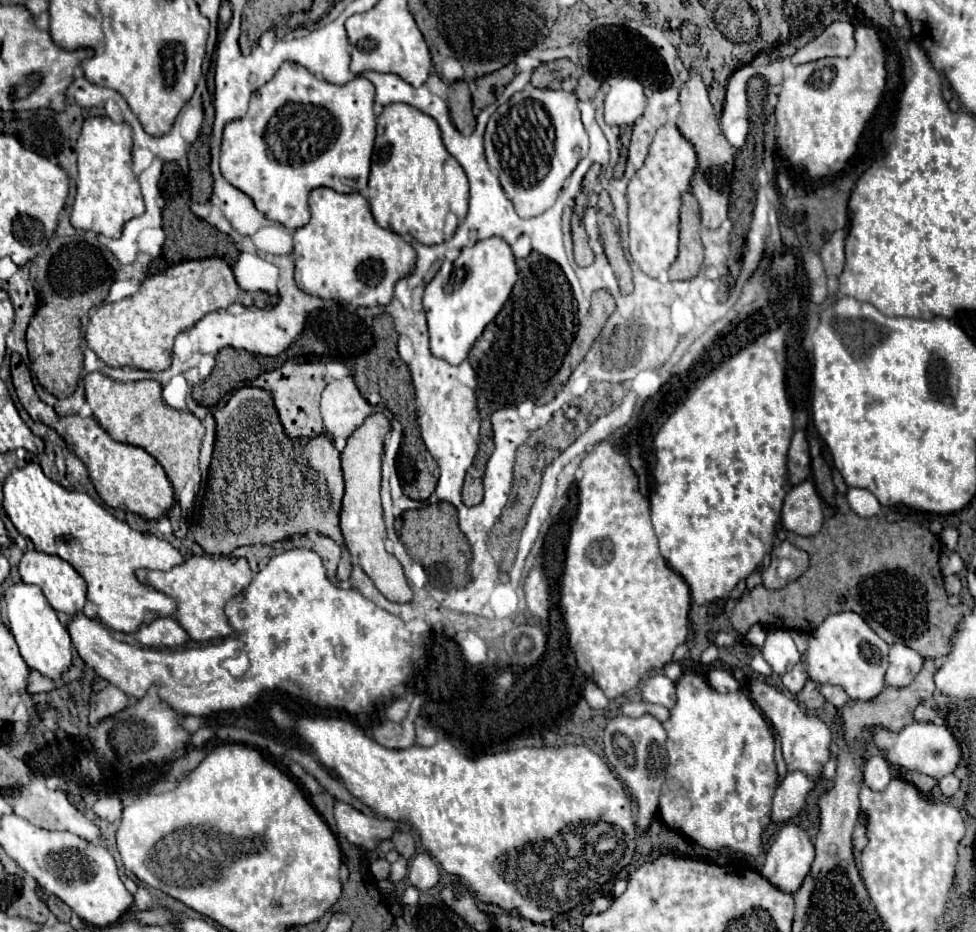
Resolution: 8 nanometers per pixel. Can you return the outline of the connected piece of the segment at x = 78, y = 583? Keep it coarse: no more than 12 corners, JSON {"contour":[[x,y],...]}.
{"contour":[[26,551],[24,583],[38,585],[52,609],[74,615],[86,581],[56,555]]}

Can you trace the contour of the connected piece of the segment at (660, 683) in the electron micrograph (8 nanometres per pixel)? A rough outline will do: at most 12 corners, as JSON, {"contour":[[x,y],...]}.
{"contour":[[650,677],[642,687],[646,703],[670,709],[676,703],[674,681]]}

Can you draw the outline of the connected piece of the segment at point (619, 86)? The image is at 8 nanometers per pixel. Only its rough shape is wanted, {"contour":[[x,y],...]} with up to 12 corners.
{"contour":[[611,77],[604,99],[608,125],[634,125],[644,113],[638,79]]}

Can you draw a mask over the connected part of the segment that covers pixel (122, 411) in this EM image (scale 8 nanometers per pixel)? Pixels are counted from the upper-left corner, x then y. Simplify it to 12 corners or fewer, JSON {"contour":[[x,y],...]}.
{"contour":[[84,377],[100,427],[146,449],[166,471],[186,535],[182,499],[200,485],[204,425],[162,399],[160,381]]}

